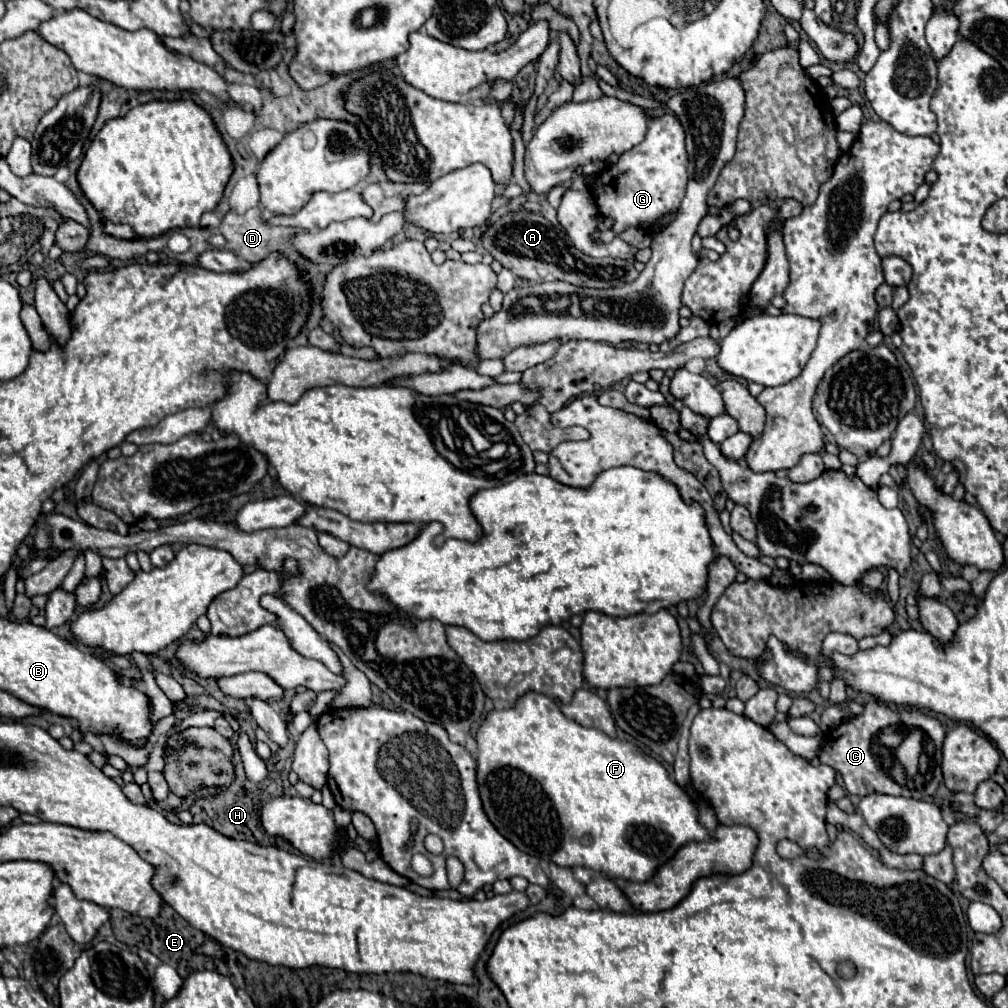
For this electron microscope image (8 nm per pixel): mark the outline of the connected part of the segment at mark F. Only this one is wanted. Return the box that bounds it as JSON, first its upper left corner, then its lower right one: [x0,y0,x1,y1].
[476,692,714,882]

